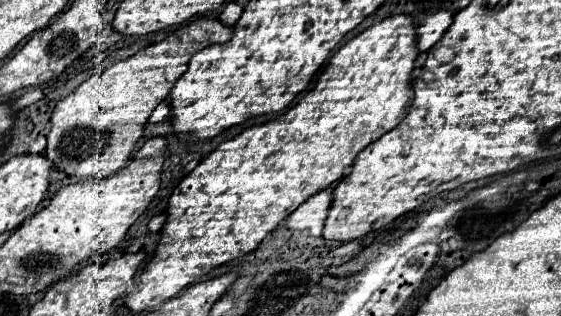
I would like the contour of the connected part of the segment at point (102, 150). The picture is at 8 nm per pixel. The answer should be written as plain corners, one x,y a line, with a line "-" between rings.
196,19
182,25
174,35
138,51
126,61
114,63
104,73
84,81
66,99
58,101
46,137
46,157
54,163
56,171
82,179
100,179
128,165
150,113
168,97
176,79
188,69
192,55
208,45
228,41
232,29
218,19

